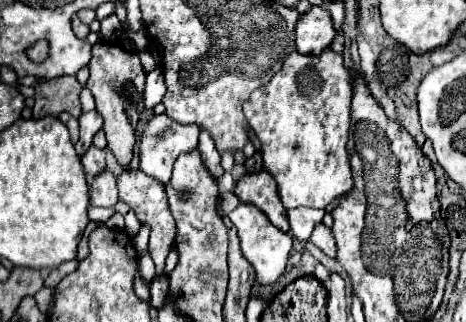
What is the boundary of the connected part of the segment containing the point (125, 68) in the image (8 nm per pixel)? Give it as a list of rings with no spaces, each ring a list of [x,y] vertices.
[[[118,30],[110,38],[100,36],[100,40],[92,46],[92,60],[90,60],[88,68],[90,68],[90,78],[88,78],[86,88],[94,94],[96,110],[104,118],[104,132],[106,132],[108,148],[116,156],[118,164],[122,168],[126,168],[132,160],[134,130],[140,120],[140,112],[144,110],[142,90],[144,90],[146,72],[140,66],[138,50],[124,30]]]

